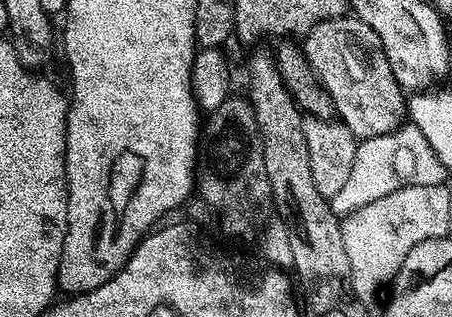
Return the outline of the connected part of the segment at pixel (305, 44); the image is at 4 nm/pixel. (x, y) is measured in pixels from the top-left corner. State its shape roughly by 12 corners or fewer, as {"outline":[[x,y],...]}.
{"outline":[[353,16],[300,45],[335,115],[365,140],[408,110],[380,36]]}

